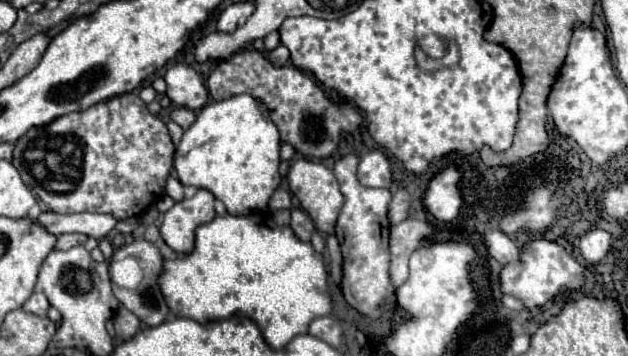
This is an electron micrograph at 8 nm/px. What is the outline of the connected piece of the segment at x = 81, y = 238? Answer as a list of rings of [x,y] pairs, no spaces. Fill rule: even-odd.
[[[69,233],[69,235],[59,235],[55,249],[63,249],[63,251],[65,251],[65,249],[71,249],[71,247],[83,245],[83,243],[85,243],[85,239],[87,239],[87,235],[83,235],[83,233]]]

